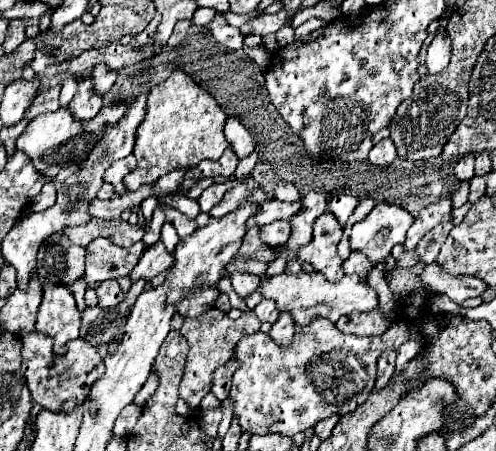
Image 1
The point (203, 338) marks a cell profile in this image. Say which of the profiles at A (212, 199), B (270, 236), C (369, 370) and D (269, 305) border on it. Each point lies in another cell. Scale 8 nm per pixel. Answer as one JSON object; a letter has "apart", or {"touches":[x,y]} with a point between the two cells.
{"A":"apart","B":"apart","C":{"touches":[239,340]},"D":{"touches":[257,316]}}

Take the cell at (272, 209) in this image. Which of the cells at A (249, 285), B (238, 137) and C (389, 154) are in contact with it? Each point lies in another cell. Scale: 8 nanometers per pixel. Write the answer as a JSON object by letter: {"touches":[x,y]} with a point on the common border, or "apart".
{"A":"apart","B":"apart","C":"apart"}

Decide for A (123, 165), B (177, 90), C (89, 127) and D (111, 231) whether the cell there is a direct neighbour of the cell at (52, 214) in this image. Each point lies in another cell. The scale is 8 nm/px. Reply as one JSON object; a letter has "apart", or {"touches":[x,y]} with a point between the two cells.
{"A":{"touches":[112,163]},"B":{"touches":[141,122]},"C":{"touches":[94,145]},"D":{"touches":[79,226]}}

